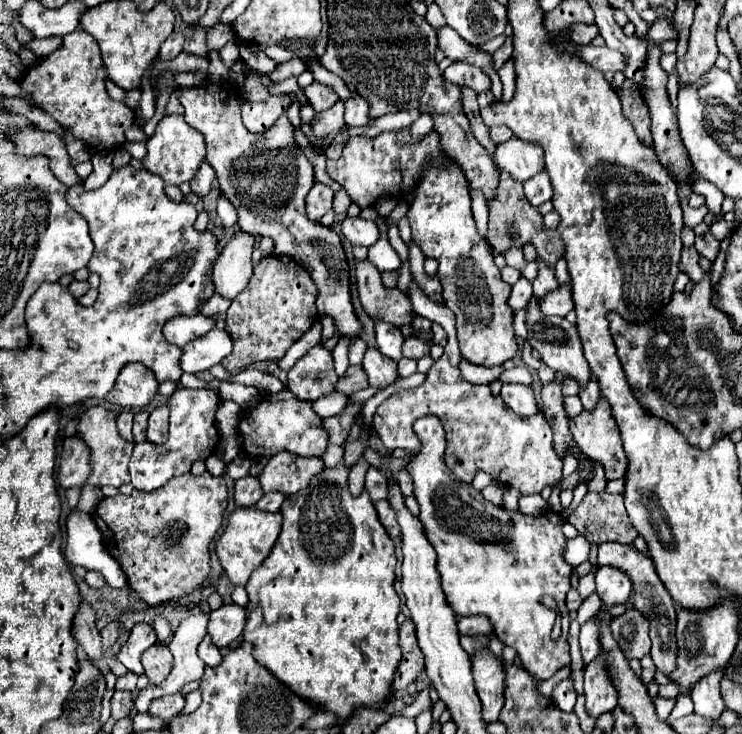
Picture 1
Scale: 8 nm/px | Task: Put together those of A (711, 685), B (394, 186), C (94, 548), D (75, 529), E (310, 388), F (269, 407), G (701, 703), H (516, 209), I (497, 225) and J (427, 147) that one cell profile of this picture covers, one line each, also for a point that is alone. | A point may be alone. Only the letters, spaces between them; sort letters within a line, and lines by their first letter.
A G
B J
C D
E
F
H I

